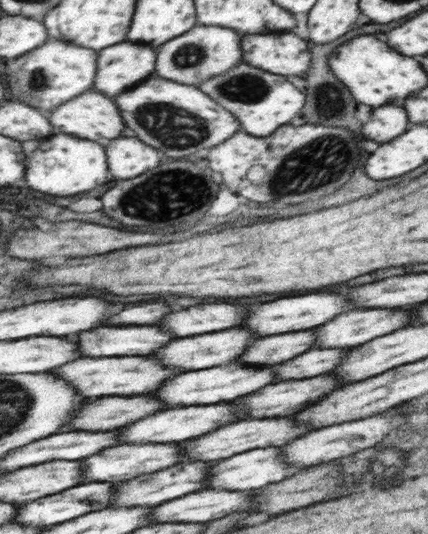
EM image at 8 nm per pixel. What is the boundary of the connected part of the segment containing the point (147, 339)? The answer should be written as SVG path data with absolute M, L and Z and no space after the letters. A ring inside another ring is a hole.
M132 325L132 327L102 327L82 333L82 351L86 357L112 357L112 355L152 355L174 337L166 335L160 327Z

